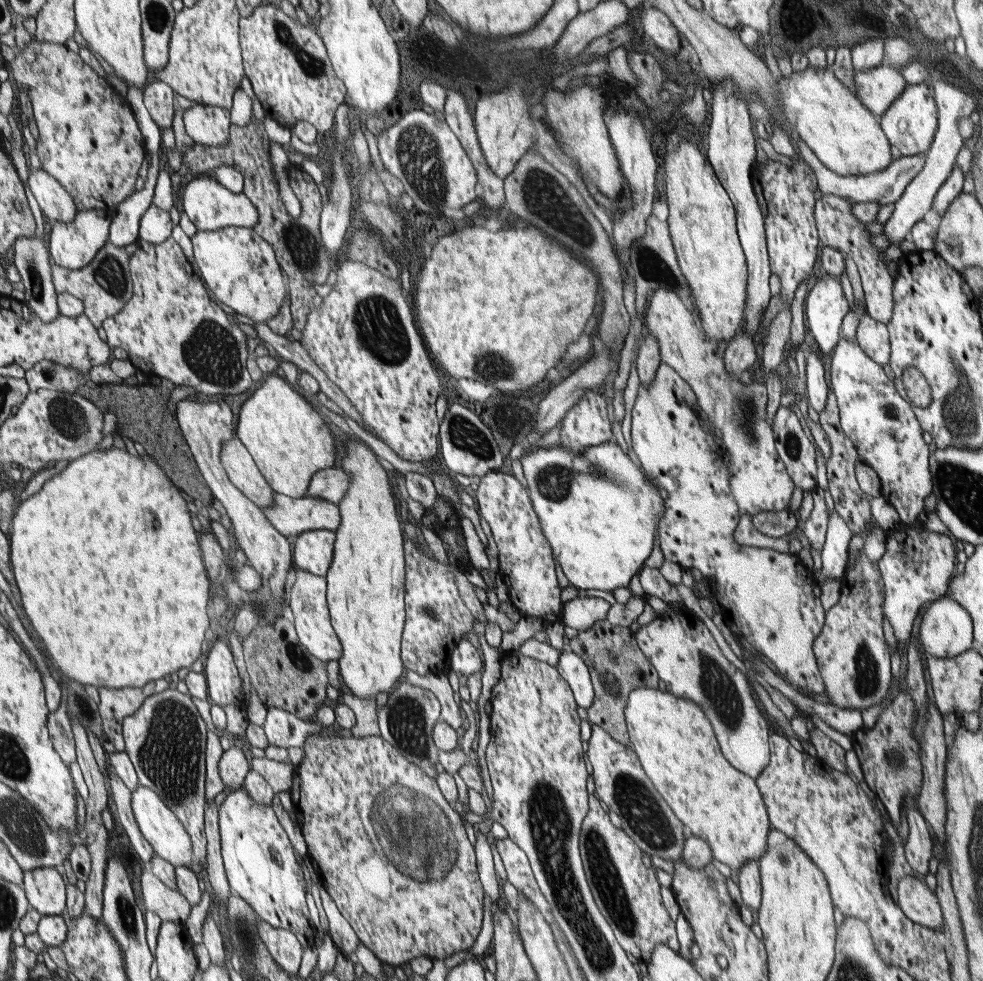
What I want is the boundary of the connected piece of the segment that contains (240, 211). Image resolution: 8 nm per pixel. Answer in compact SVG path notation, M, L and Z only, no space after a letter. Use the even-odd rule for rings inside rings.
M187 176L181 188L181 204L179 212L185 212L197 230L223 230L225 226L241 226L253 228L259 222L259 212L255 204L243 194L235 194L227 190L223 184L215 182L211 176Z

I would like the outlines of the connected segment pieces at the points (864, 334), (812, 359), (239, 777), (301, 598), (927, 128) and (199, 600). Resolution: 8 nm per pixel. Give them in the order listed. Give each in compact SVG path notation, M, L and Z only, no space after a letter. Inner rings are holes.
M863 312L857 318L857 328L855 328L855 342L857 346L863 350L863 354L867 354L873 362L877 364L889 364L889 334L887 334L887 326L873 322L873 318Z
M815 354L805 356L805 396L809 406L819 414L825 408L825 396L829 388L823 378L821 360Z
M233 744L229 746L229 750L225 750L219 758L219 778L223 782L225 788L231 788L231 790L237 790L245 780L247 772L251 770L249 766L249 754L247 750L241 750L241 748L235 748Z
M293 570L287 596L289 596L289 608L293 612L297 642L301 644L301 648L325 664L331 660L337 662L343 656L343 646L331 624L331 614L327 606L327 578L309 574L305 570Z
M927 82L923 84L913 84L901 92L901 96L887 108L887 112L883 116L879 116L877 120L881 124L883 134L887 136L889 144L895 146L901 156L923 156L927 154L935 130L937 130L937 106L935 106L935 98L931 92L931 86Z
M95 450L91 454L83 454L81 458L71 460L65 470L59 474L51 476L39 492L33 496L21 500L17 506L13 518L11 518L11 532L7 534L9 540L9 564L11 572L19 590L19 600L21 608L33 626L35 634L41 638L43 646L47 648L49 656L53 658L55 666L59 670L79 682L79 684L91 684L97 688L113 688L113 690L123 690L123 688L141 688L147 686L147 682L163 680L169 676L169 672L177 672L179 668L189 668L193 660L201 654L201 642L203 642L203 632L207 628L207 614L205 614L205 604L209 600L207 594L207 578L205 568L201 564L201 552L197 546L197 534L189 524L189 514L185 508L183 498L179 496L177 488L171 486L171 482L165 478L167 474L159 464L147 454L147 456L131 456L127 450Z

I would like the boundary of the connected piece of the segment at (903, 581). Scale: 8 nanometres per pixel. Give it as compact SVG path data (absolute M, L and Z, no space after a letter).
M899 522L895 528L885 530L885 554L879 558L879 574L883 582L883 616L893 626L891 636L899 640L909 638L909 632L913 628L913 620L917 616L917 610L925 602L933 602L947 594L947 586L951 578L955 576L955 544L951 536L943 536L939 532L933 532L925 526L919 526L917 522L905 524Z

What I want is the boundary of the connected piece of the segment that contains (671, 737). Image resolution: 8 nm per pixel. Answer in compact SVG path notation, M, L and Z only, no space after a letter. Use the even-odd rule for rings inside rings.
M639 688L631 690L627 698L625 724L629 732L629 748L637 754L643 774L647 774L661 798L669 804L673 816L685 824L693 836L701 838L709 846L713 860L719 860L735 872L745 862L759 862L767 850L767 834L771 830L763 796L755 786L755 780L737 772L729 766L729 762L725 762L705 712L691 700L677 698L669 692L659 692L653 688Z

